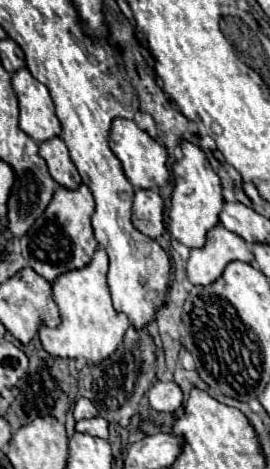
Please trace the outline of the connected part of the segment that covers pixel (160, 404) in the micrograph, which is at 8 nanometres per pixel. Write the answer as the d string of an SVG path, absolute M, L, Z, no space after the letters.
M171 380L171 382L155 382L149 392L149 404L151 408L159 412L169 412L173 414L183 406L183 392L181 388Z

